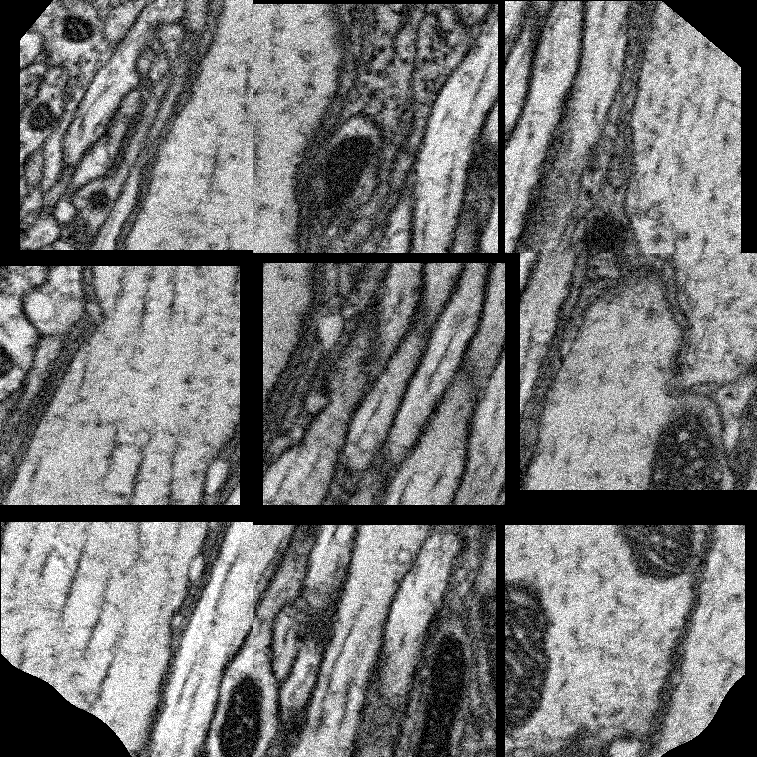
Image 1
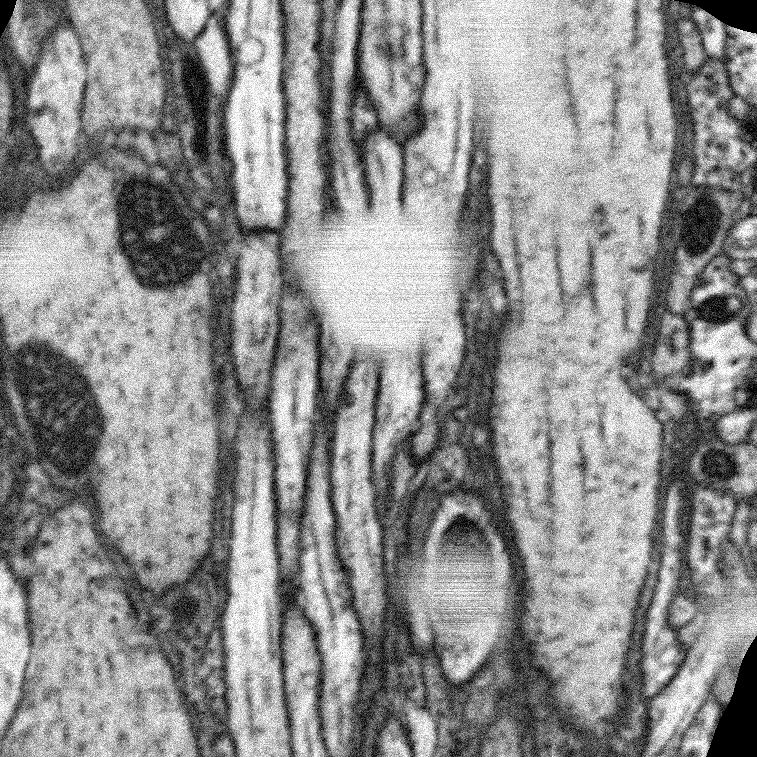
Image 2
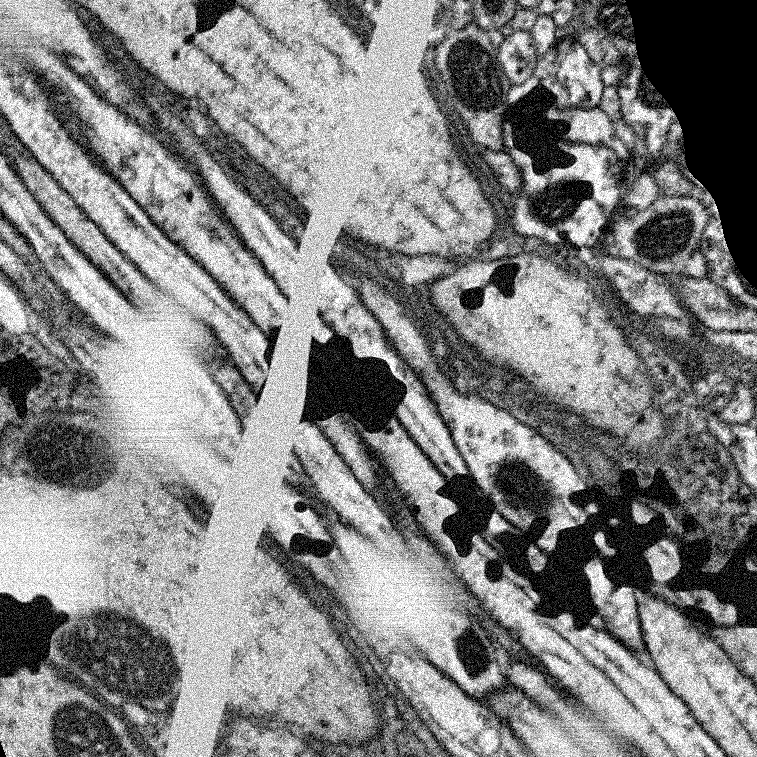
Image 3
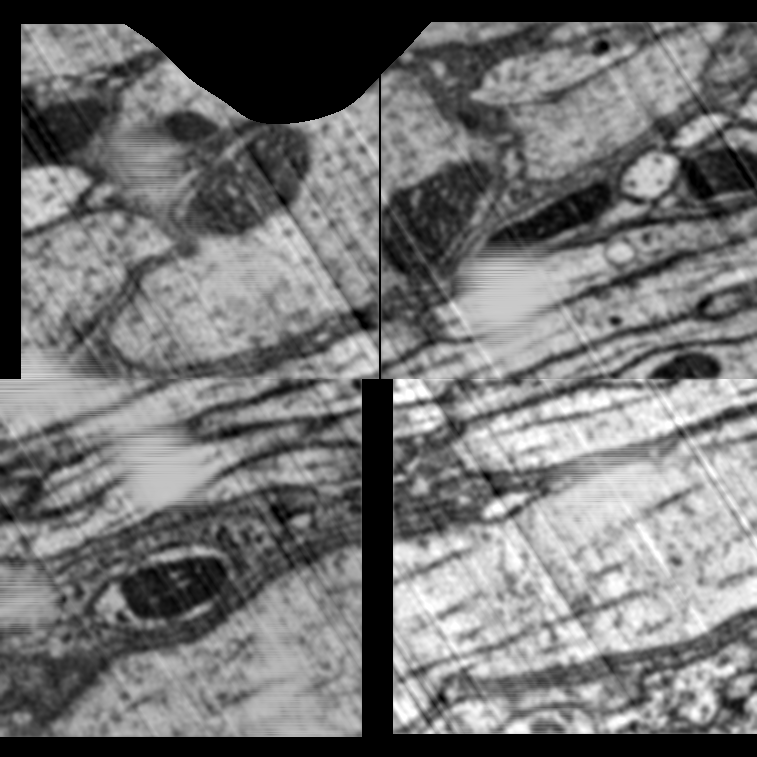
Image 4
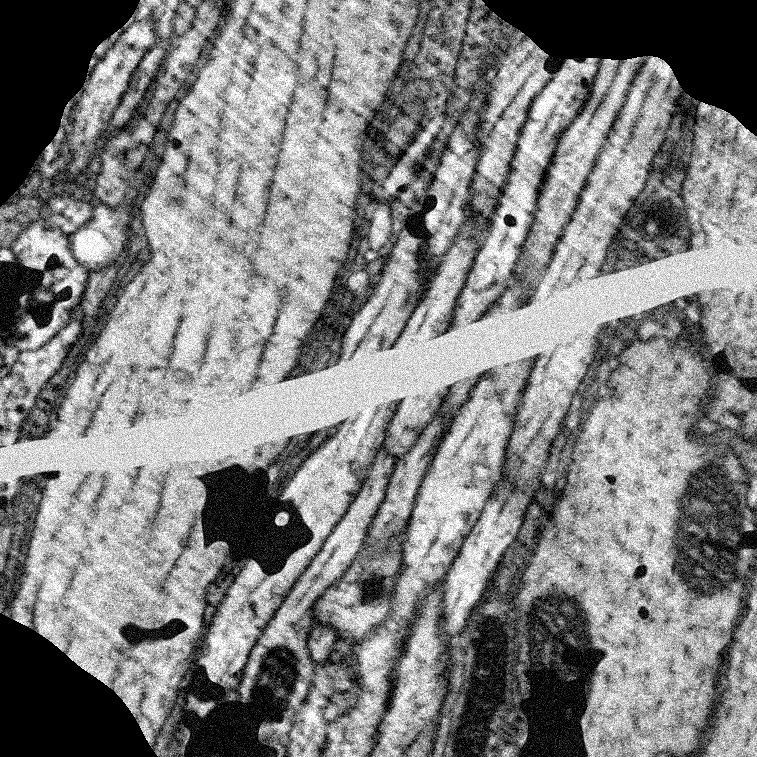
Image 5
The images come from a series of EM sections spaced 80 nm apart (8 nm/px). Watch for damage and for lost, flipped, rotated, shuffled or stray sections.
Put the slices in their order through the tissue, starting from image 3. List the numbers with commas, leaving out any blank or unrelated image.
3, 2, 4, 1, 5

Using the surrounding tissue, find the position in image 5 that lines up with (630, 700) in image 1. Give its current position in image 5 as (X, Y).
(674, 704)

